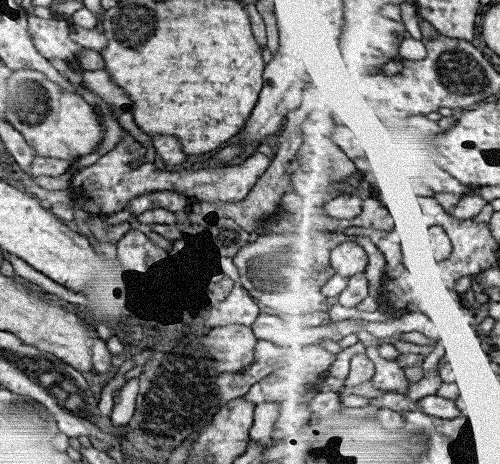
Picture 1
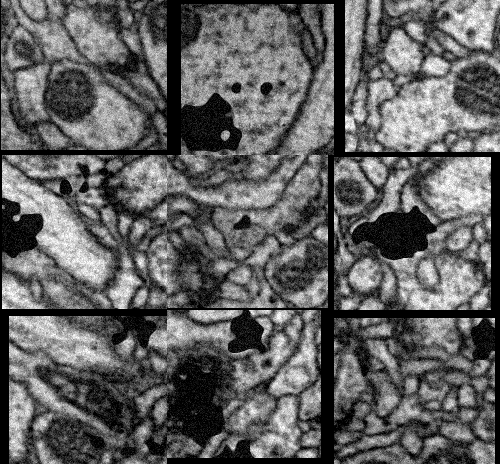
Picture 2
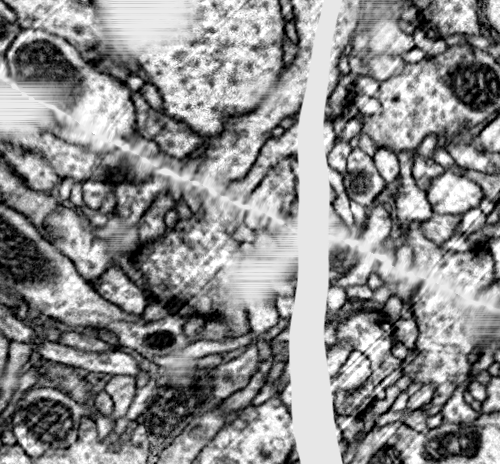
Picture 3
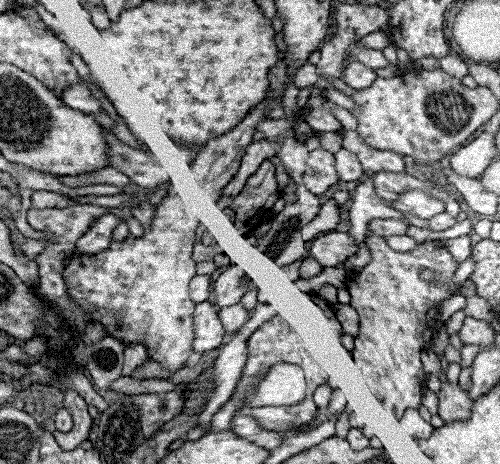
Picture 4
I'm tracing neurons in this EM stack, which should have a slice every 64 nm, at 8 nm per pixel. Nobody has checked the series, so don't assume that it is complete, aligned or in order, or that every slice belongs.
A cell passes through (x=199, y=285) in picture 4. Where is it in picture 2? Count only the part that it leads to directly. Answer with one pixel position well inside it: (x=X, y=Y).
(x=241, y=276)

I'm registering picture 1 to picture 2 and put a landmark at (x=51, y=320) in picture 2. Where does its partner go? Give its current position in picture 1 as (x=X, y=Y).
(x=15, y=305)

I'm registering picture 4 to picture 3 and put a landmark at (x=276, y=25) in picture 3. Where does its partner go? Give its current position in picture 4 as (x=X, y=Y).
(x=259, y=39)

